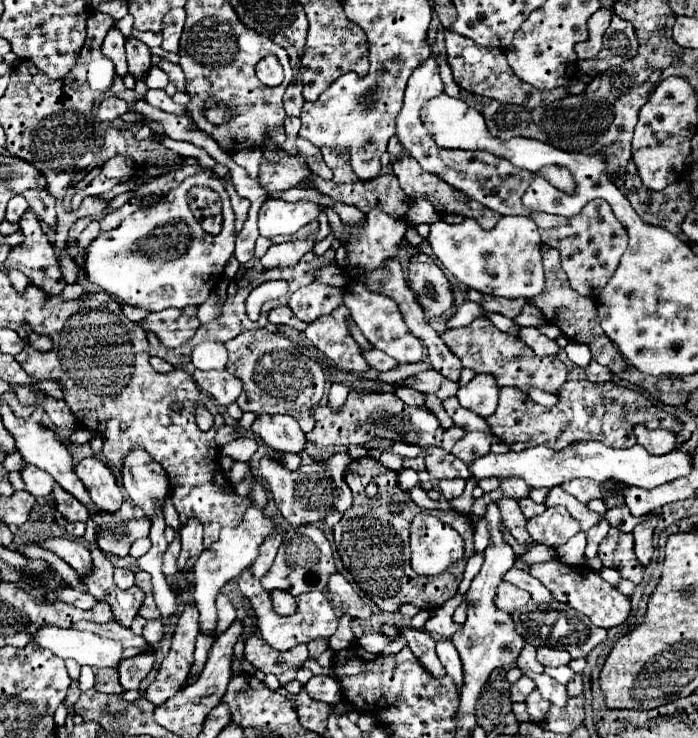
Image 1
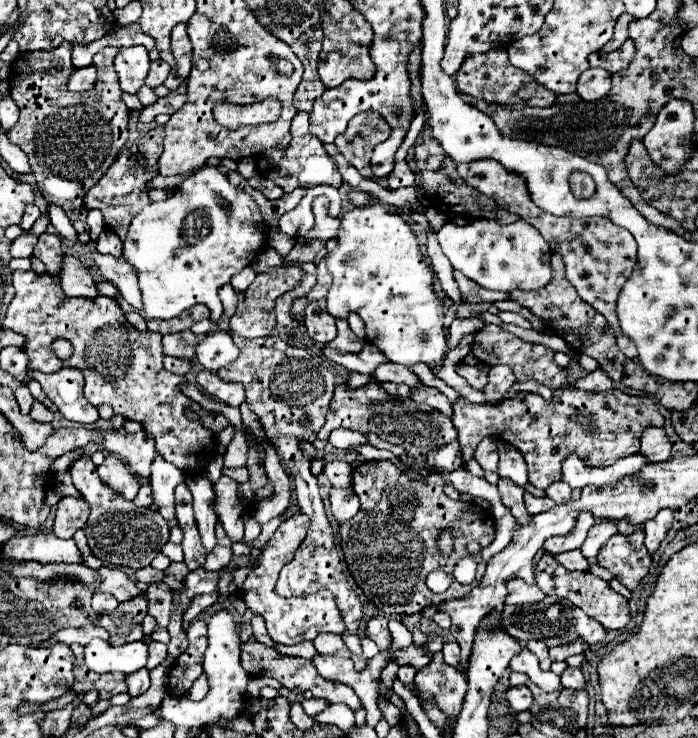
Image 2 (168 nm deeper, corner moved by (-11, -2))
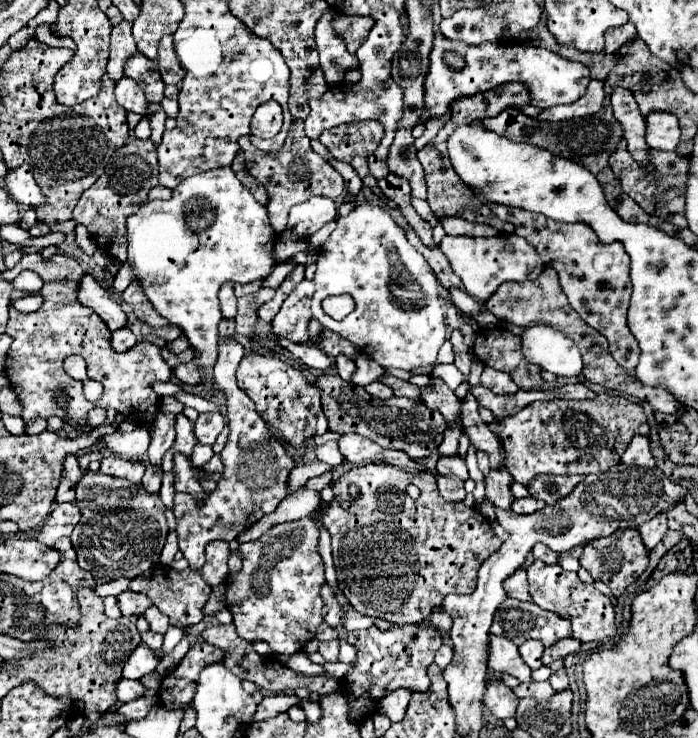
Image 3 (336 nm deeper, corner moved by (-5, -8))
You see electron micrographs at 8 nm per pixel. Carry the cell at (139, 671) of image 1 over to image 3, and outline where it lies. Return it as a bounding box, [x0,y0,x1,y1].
[117,678,145,702]

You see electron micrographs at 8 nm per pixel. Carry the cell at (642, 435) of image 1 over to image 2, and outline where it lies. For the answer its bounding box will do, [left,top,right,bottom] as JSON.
[639,428,671,462]

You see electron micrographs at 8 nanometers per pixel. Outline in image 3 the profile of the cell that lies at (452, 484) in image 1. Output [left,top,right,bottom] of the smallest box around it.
[437,456,469,482]

